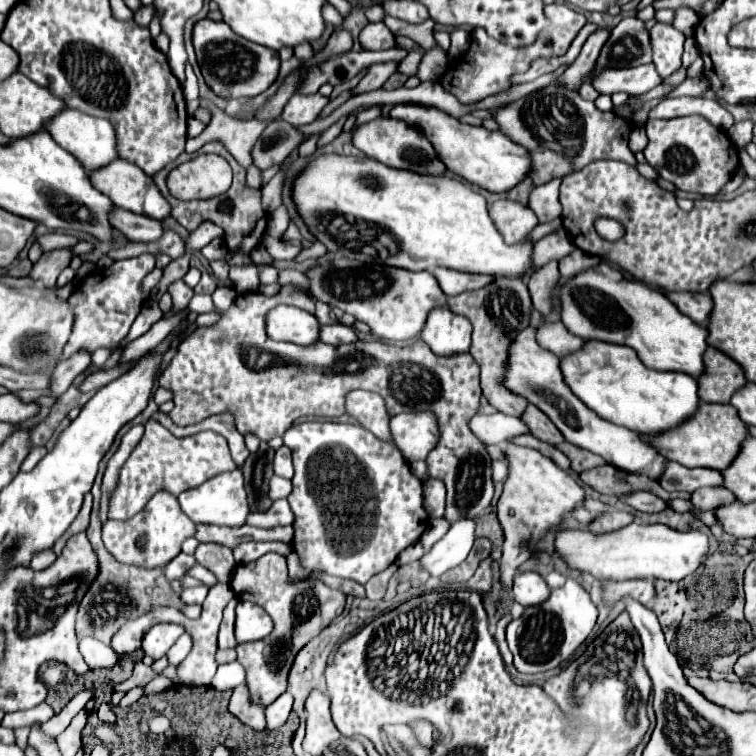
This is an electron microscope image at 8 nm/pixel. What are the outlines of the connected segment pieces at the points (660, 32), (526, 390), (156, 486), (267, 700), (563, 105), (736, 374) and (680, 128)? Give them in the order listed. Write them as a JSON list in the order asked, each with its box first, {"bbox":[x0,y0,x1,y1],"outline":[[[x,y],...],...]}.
[{"bbox":[649,22,685,78],"outline":[[[657,22],[649,32],[653,44],[653,64],[659,76],[667,78],[681,68],[685,36],[675,26],[661,24],[661,22]]]},{"bbox":[503,328,667,480],"outline":[[[525,328],[509,344],[503,386],[513,394],[523,396],[529,404],[543,410],[549,416],[549,420],[559,428],[559,432],[565,436],[567,442],[605,458],[607,464],[621,468],[625,472],[643,474],[653,480],[657,480],[661,476],[661,470],[667,460],[661,454],[657,454],[657,450],[653,450],[649,444],[641,442],[637,432],[601,420],[579,398],[575,398],[573,392],[569,392],[569,388],[563,382],[561,370],[559,370],[559,358],[555,354],[551,354],[549,350],[543,350],[537,344],[535,328]]]},{"bbox":[109,420,221,520],"outline":[[[149,420],[145,424],[145,434],[141,442],[131,452],[129,460],[121,468],[119,486],[113,492],[109,518],[129,520],[145,508],[153,494],[167,490],[175,496],[181,492],[203,484],[205,480],[221,474],[221,436],[215,432],[201,432],[189,438],[175,438],[159,422]]]},{"bbox":[231,552,345,706],"outline":[[[273,552],[249,564],[237,564],[235,574],[231,578],[231,588],[239,600],[249,600],[265,608],[265,612],[275,622],[275,630],[267,638],[249,644],[237,644],[235,648],[237,662],[247,672],[247,688],[251,694],[251,702],[259,706],[269,706],[287,688],[287,674],[293,660],[285,660],[285,654],[297,654],[297,650],[301,650],[305,642],[309,642],[323,628],[327,628],[331,620],[343,612],[345,594],[327,588],[319,580],[287,584],[287,558]]]},{"bbox":[495,82,637,186],"outline":[[[555,82],[497,110],[495,120],[507,138],[527,148],[529,158],[533,160],[527,176],[533,186],[545,184],[551,178],[565,178],[595,160],[617,160],[633,168],[637,166],[637,160],[627,146],[633,124],[613,112],[599,112],[595,104],[583,100],[579,92],[563,90]]]},{"bbox":[697,348,747,404],"outline":[[[707,348],[703,374],[697,378],[699,382],[699,400],[701,402],[717,402],[727,404],[735,390],[739,390],[747,380],[737,362],[715,348]]]},{"bbox":[643,116,739,196],"outline":[[[701,116],[647,120],[645,134],[649,138],[647,148],[643,150],[647,162],[657,170],[663,180],[673,182],[679,190],[715,196],[739,168],[737,148],[729,140],[727,132],[709,126],[709,122],[705,122],[705,118]]]}]

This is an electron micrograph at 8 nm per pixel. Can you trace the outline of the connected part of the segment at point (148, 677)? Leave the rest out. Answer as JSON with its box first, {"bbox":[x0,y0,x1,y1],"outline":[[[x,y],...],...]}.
{"bbox":[114,661,157,692],"outline":[[[140,661],[140,663],[136,663],[132,676],[126,681],[117,684],[114,690],[128,692],[137,686],[147,685],[155,677],[157,677],[157,674],[154,673],[151,667],[146,666]]]}

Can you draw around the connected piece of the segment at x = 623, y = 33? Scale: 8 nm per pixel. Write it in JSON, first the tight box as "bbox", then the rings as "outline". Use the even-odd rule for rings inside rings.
{"bbox":[595,16,651,72],"outline":[[[631,16],[631,18],[623,18],[613,30],[609,40],[605,42],[599,58],[597,58],[597,68],[595,72],[599,72],[601,68],[631,68],[631,66],[641,66],[651,62],[651,44],[649,44],[649,32],[645,28],[645,22],[641,22],[639,18]]]}

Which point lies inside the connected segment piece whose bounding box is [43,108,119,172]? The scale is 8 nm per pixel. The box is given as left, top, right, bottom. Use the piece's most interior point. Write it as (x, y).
(91, 140)

